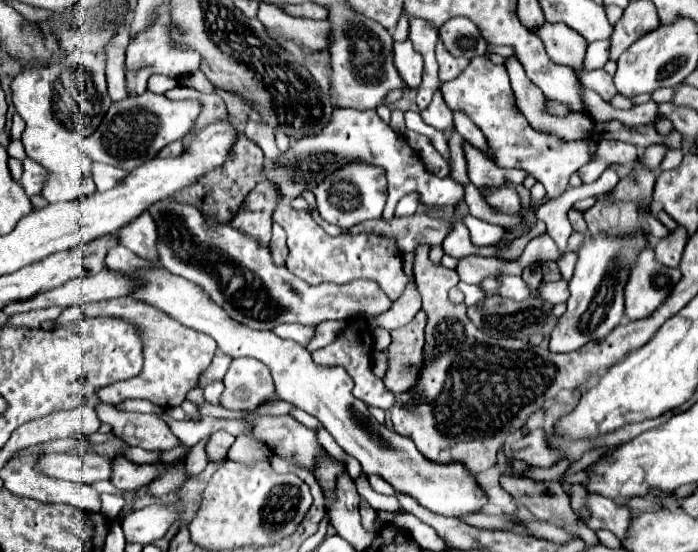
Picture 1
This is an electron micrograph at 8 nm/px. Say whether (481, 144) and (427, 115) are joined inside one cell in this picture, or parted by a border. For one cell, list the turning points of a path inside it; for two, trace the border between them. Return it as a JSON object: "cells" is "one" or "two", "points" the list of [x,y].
{"cells":"two","points":[[453,111],[453,129]]}

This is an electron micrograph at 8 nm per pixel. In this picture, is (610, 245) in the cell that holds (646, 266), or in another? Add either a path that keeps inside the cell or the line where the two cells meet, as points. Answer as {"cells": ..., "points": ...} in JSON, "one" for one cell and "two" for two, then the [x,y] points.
{"cells":"two","points":[[625,318],[625,287],[631,278],[632,270],[638,261],[641,251],[644,251],[651,241]]}

